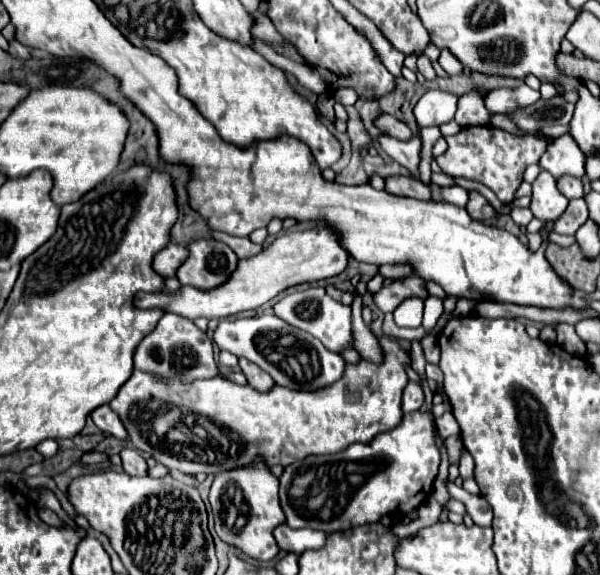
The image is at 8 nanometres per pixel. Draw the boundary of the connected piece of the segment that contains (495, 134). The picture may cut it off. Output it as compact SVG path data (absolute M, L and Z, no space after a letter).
M469 126L455 136L447 136L449 150L443 156L437 156L437 164L443 172L451 176L461 176L475 180L491 188L503 204L509 204L515 196L515 190L523 182L523 172L529 164L537 164L543 156L547 142L537 136L515 136L493 126Z

